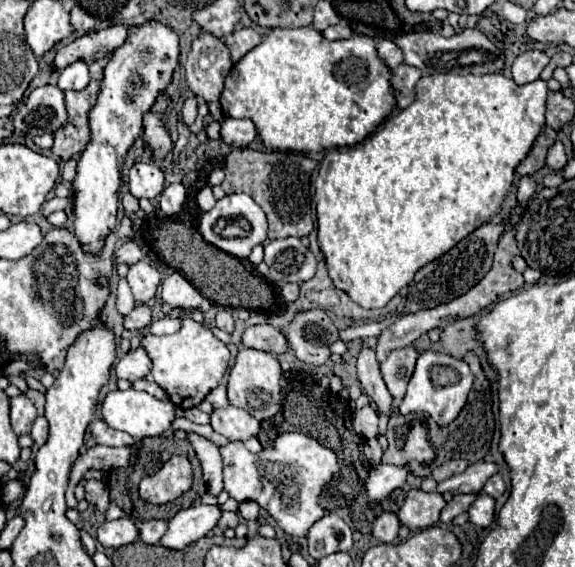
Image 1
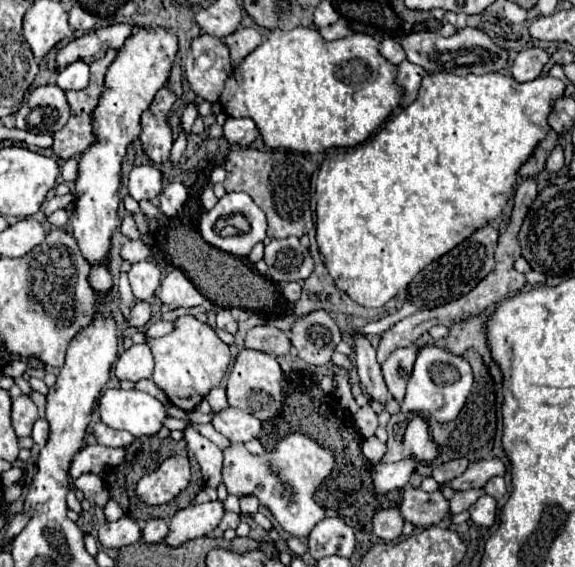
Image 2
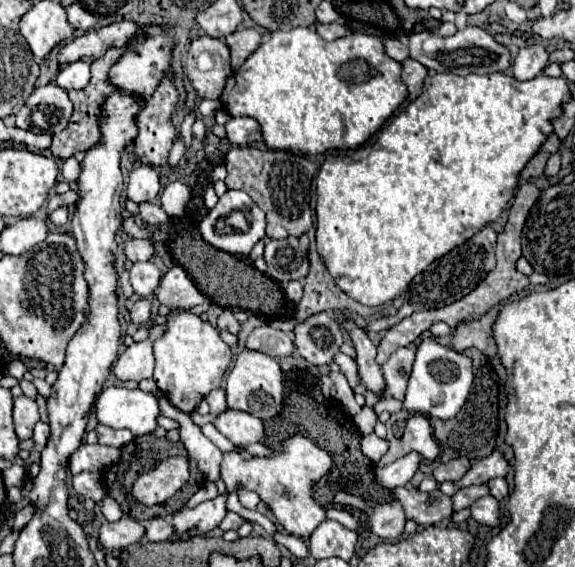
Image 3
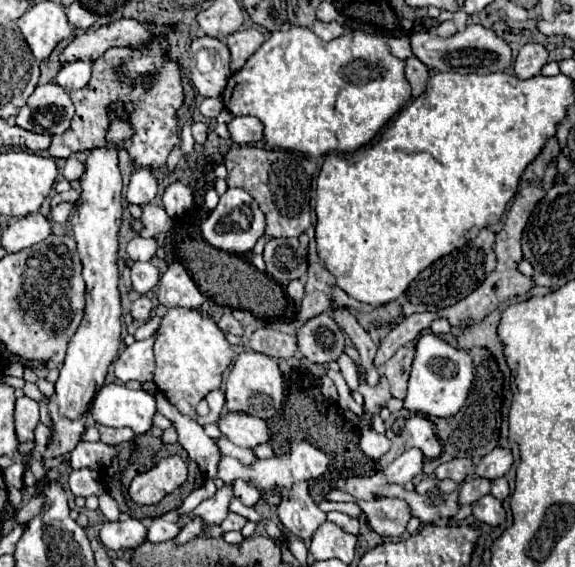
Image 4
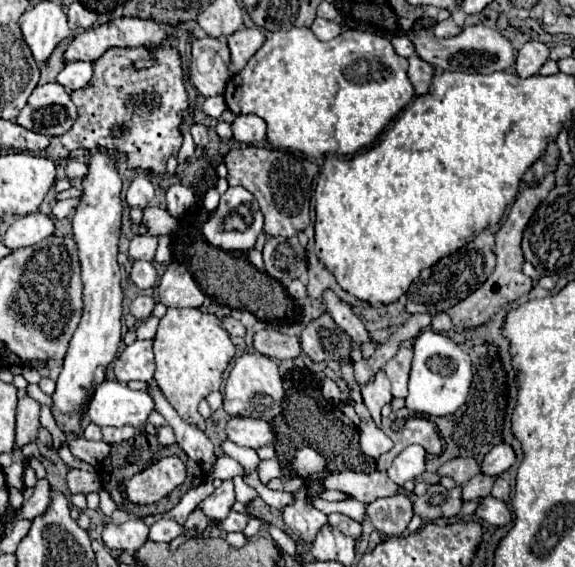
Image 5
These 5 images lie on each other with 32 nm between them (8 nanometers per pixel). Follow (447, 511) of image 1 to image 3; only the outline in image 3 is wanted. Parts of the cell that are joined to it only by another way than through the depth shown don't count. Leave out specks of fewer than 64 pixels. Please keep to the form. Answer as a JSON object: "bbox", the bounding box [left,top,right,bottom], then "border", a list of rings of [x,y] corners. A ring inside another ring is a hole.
{"bbox":[452,484,488,512],"border":[[[476,484],[476,486],[468,486],[468,488],[462,488],[454,494],[452,498],[452,504],[454,504],[454,512],[460,512],[462,508],[468,508],[472,506],[478,498],[486,496],[488,494],[488,488],[486,484]]]}

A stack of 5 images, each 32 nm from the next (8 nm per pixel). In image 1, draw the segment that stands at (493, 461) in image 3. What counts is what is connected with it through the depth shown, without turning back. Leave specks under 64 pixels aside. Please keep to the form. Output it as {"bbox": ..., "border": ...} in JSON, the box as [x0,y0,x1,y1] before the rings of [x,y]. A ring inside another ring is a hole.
{"bbox":[436,462,498,496],"border":[[[476,462],[476,464],[468,466],[462,474],[456,474],[456,476],[440,482],[436,486],[436,492],[438,494],[450,492],[452,496],[480,492],[482,486],[484,486],[484,480],[488,480],[496,472],[498,472],[496,464],[492,464],[492,462]]]}

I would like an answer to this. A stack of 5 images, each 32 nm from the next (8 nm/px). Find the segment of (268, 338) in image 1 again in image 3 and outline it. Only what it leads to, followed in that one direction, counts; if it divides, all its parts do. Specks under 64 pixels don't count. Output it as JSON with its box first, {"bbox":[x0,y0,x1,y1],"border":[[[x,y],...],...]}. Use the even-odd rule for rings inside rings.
{"bbox":[246,326,294,356],"border":[[[260,326],[260,328],[254,328],[246,340],[246,348],[250,350],[258,350],[258,352],[264,352],[268,356],[290,356],[294,352],[294,344],[292,344],[292,338],[282,332],[282,330],[276,330],[272,326]]]}

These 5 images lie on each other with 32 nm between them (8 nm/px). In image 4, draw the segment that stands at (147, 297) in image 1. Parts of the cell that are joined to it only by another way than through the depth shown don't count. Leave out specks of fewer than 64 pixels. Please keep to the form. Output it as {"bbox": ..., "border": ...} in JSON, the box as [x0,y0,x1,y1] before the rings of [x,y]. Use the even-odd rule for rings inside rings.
{"bbox":[130,262,160,296],"border":[[[134,262],[130,272],[132,272],[132,288],[142,296],[152,292],[160,280],[160,272],[152,262]]]}

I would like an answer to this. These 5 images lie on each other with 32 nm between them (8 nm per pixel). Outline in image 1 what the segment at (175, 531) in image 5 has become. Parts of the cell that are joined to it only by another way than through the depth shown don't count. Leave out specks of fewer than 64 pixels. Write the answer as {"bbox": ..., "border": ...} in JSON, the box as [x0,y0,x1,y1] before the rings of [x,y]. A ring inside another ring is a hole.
{"bbox":[138,520,166,544],"border":[[[146,520],[146,522],[140,524],[138,532],[140,532],[140,540],[144,544],[156,544],[162,538],[162,534],[166,532],[166,522],[162,522],[162,520]]]}

